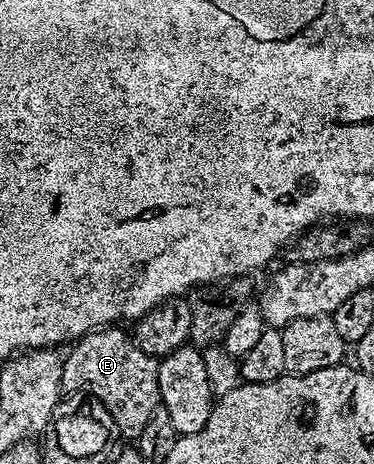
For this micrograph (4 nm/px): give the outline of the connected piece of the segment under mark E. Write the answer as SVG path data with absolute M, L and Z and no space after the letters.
M110 325L104 329L88 331L84 337L76 340L68 348L69 356L66 354L63 359L61 389L63 391L90 391L101 396L101 399L109 404L110 411L116 415L121 427L125 428L129 434L133 434L140 431L142 423L145 423L145 419L148 418L149 411L155 413L155 409L160 404L158 360L141 349L134 340L129 340L120 331L121 329L120 326Z

